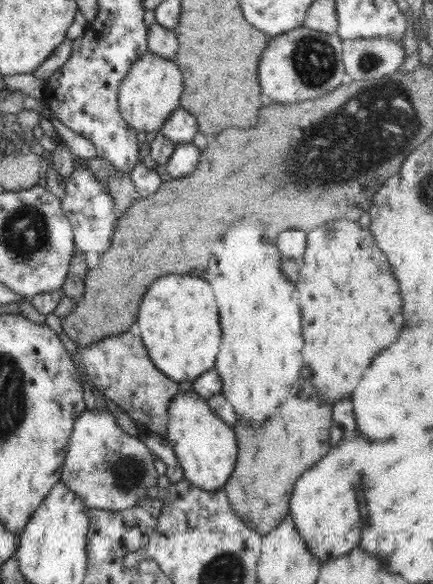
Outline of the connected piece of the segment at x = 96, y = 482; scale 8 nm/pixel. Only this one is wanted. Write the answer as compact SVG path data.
M85 409L73 425L59 480L82 498L88 508L124 511L140 505L149 498L150 489L158 487L160 476L155 462L148 444L126 434L110 412Z

